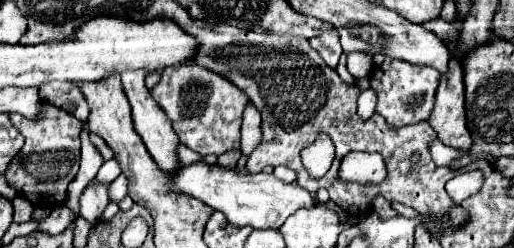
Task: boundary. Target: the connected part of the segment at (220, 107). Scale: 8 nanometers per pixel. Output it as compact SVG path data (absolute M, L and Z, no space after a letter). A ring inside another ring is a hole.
M200 65L168 67L168 71L162 71L158 85L150 93L170 117L180 143L188 149L200 155L222 155L226 151L240 149L240 123L250 99L230 79L224 79Z

